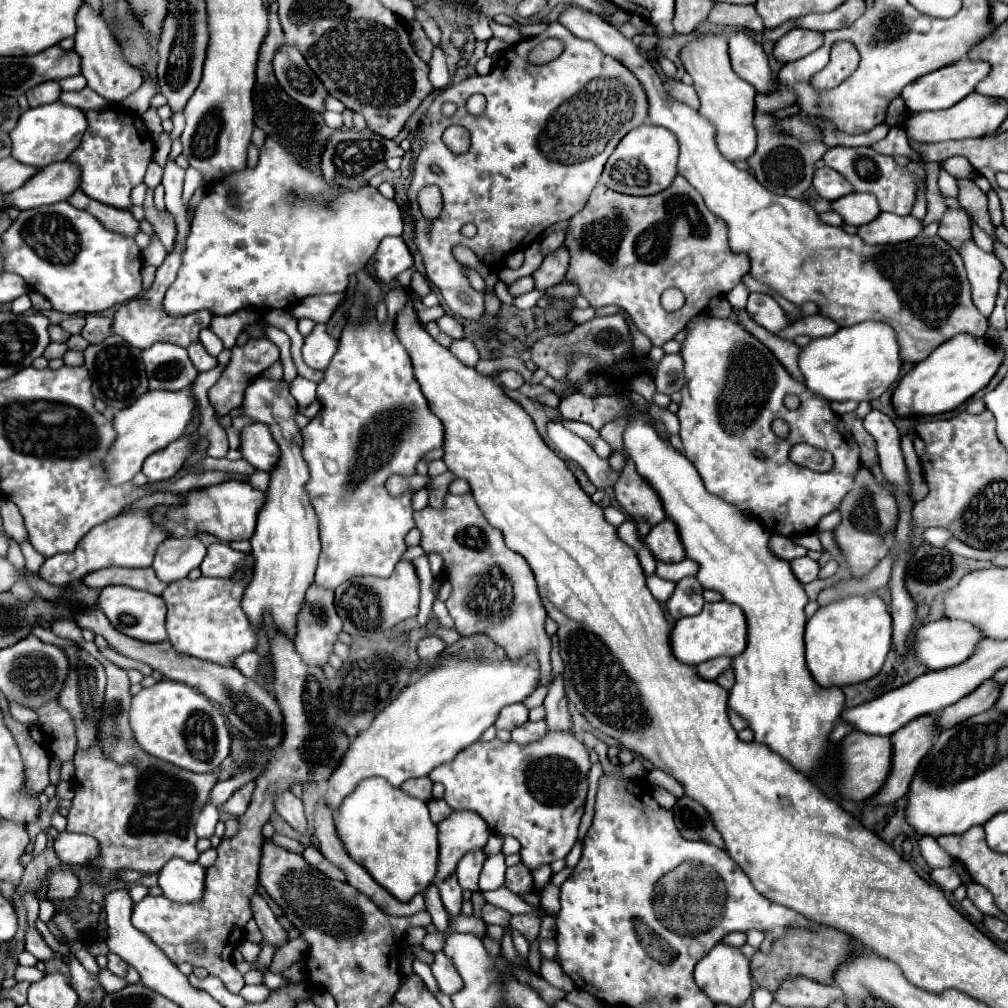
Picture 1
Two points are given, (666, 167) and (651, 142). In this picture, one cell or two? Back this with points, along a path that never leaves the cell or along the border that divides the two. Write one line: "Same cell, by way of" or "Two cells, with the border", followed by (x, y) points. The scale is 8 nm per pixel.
Same cell, by way of (656, 161)

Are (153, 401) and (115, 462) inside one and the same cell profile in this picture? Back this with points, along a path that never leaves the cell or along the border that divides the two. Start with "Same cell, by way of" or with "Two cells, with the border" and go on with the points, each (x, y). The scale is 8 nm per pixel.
Same cell, by way of (129, 455)

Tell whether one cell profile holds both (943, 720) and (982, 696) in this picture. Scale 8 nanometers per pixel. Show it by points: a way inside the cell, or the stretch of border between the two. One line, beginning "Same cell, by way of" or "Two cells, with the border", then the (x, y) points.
Same cell, by way of (962, 710)

